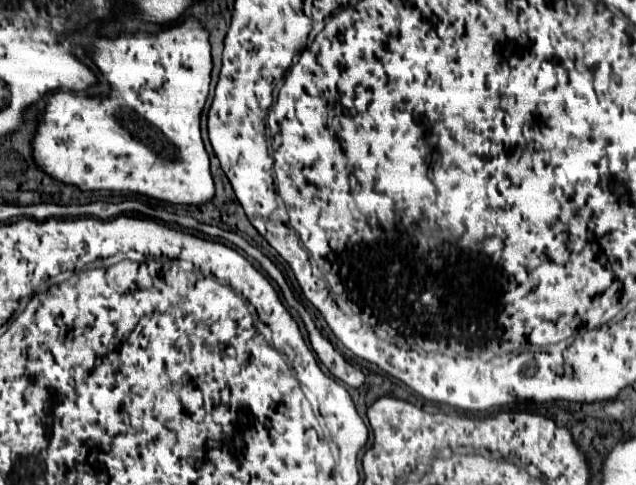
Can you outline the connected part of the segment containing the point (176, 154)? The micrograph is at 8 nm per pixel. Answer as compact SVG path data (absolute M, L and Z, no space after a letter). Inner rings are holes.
M185 19L181 25L173 25L173 27L167 27L163 31L157 31L157 33L121 33L115 41L99 39L91 47L91 59L101 69L105 81L111 83L111 93L103 99L87 99L87 97L77 97L73 93L55 93L49 99L45 115L41 119L41 125L39 125L35 141L33 141L35 161L39 163L39 167L59 181L77 185L81 191L101 191L101 189L135 191L135 193L143 193L147 197L159 199L159 201L185 203L185 205L199 205L199 203L209 201L215 195L215 189L213 189L213 177L209 173L209 155L205 151L201 131L199 131L201 111L203 111L205 101L207 101L209 75L211 75L211 47L209 47L209 33L205 31L205 27L197 19Z

